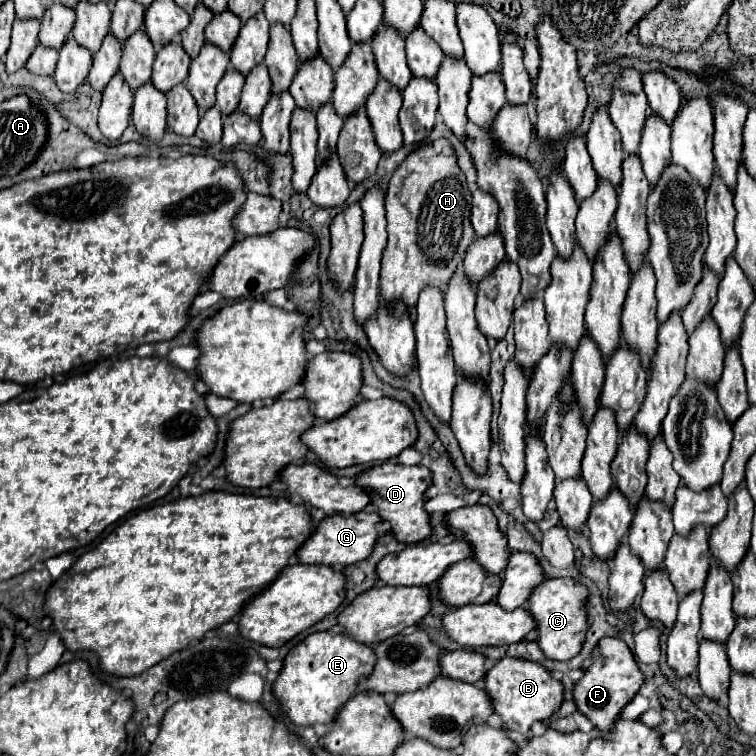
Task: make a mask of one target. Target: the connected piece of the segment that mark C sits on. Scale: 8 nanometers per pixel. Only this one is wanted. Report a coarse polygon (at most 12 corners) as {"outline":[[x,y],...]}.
{"outline":[[572,578],[540,582],[526,610],[550,660],[580,652],[586,588]]}

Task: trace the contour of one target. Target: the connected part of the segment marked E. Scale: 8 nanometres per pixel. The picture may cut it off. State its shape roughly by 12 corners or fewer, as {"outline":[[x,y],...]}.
{"outline":[[314,632],[272,684],[296,726],[330,724],[376,656]]}

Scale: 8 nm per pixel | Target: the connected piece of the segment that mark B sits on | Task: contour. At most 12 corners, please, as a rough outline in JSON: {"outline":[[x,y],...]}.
{"outline":[[502,658],[484,690],[504,728],[526,734],[562,704],[536,662]]}

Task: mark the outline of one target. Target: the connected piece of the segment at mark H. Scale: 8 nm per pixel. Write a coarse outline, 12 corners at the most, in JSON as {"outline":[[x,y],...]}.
{"outline":[[448,140],[416,148],[386,190],[384,304],[414,318],[474,240]]}

